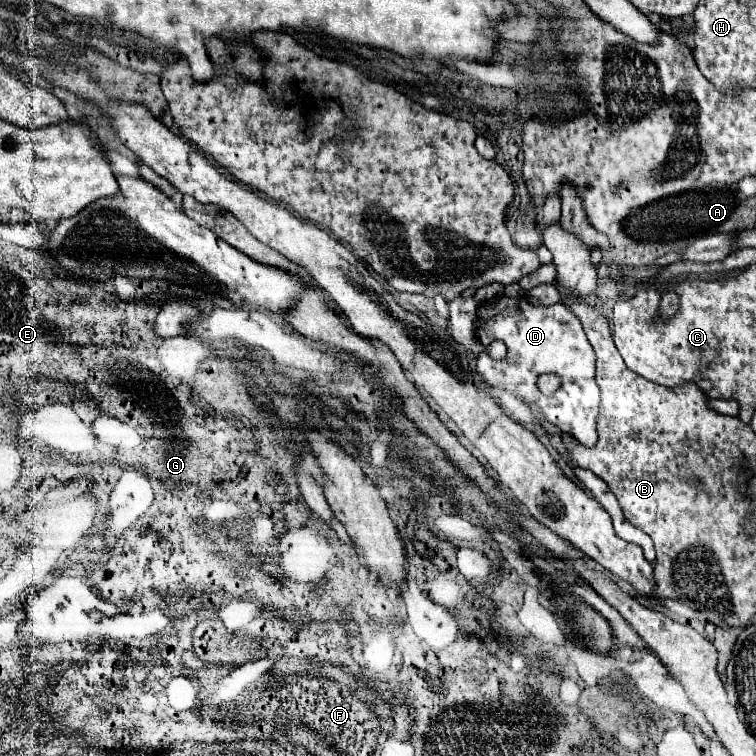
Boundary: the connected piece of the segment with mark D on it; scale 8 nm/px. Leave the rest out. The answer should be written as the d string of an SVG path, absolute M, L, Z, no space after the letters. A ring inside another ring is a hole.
M504 295L478 315L478 341L490 345L498 339L506 343L508 355L502 361L494 361L488 353L480 353L476 359L478 379L490 387L502 387L516 399L536 405L548 423L556 425L562 433L574 435L582 445L596 445L600 389L594 381L594 349L586 339L580 319L570 313L562 301L546 307L530 303L528 297ZM542 373L554 373L562 381L560 389L552 397L542 395L536 385Z

